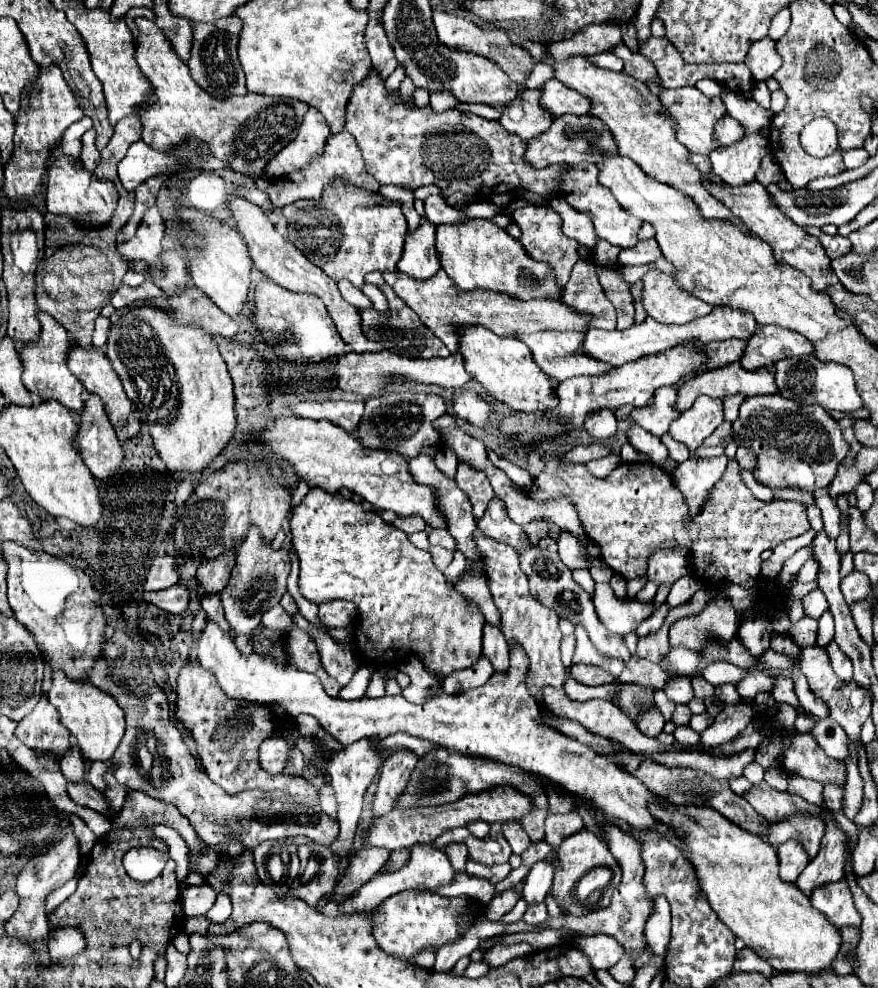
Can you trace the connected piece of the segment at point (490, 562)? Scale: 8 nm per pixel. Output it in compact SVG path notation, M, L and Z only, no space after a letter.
M479 530L475 532L475 542L481 548L487 582L489 582L495 606L501 612L501 632L505 634L509 644L517 642L527 652L527 656L531 660L527 688L539 700L541 686L551 684L551 686L559 688L567 680L567 668L561 664L561 658L559 658L559 642L561 642L561 630L557 624L559 618L557 618L557 614L553 614L553 610L541 606L541 602L537 602L537 598L531 596L527 578L519 568L519 556L511 546L499 544L499 542L483 536Z

